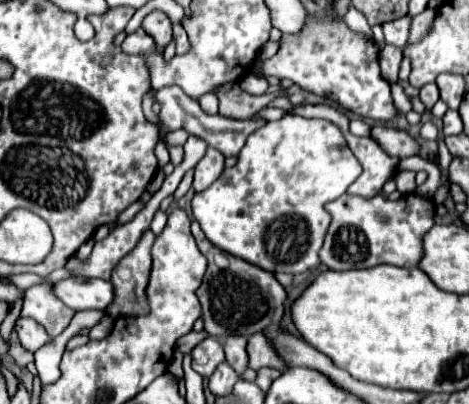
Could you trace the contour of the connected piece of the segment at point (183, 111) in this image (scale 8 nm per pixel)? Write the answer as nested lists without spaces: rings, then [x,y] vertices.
[[[172,85],[172,87],[164,87],[160,91],[156,91],[156,99],[160,103],[160,113],[158,113],[158,131],[160,135],[168,133],[168,131],[176,131],[176,129],[184,129],[192,135],[198,135],[200,139],[206,141],[208,147],[218,149],[224,157],[232,157],[238,155],[240,149],[246,143],[246,137],[250,133],[254,133],[256,129],[260,129],[266,119],[258,119],[258,117],[250,117],[250,119],[226,119],[222,115],[206,115],[198,101],[190,99],[180,87]]]

